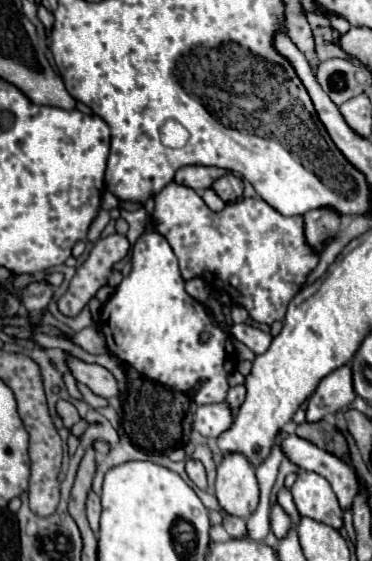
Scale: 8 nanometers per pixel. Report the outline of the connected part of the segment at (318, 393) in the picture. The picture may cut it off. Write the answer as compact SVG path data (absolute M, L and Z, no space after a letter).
M340 367L326 375L316 391L308 399L306 421L320 421L326 415L334 415L340 409L346 409L354 401L354 389L350 381L350 367Z

